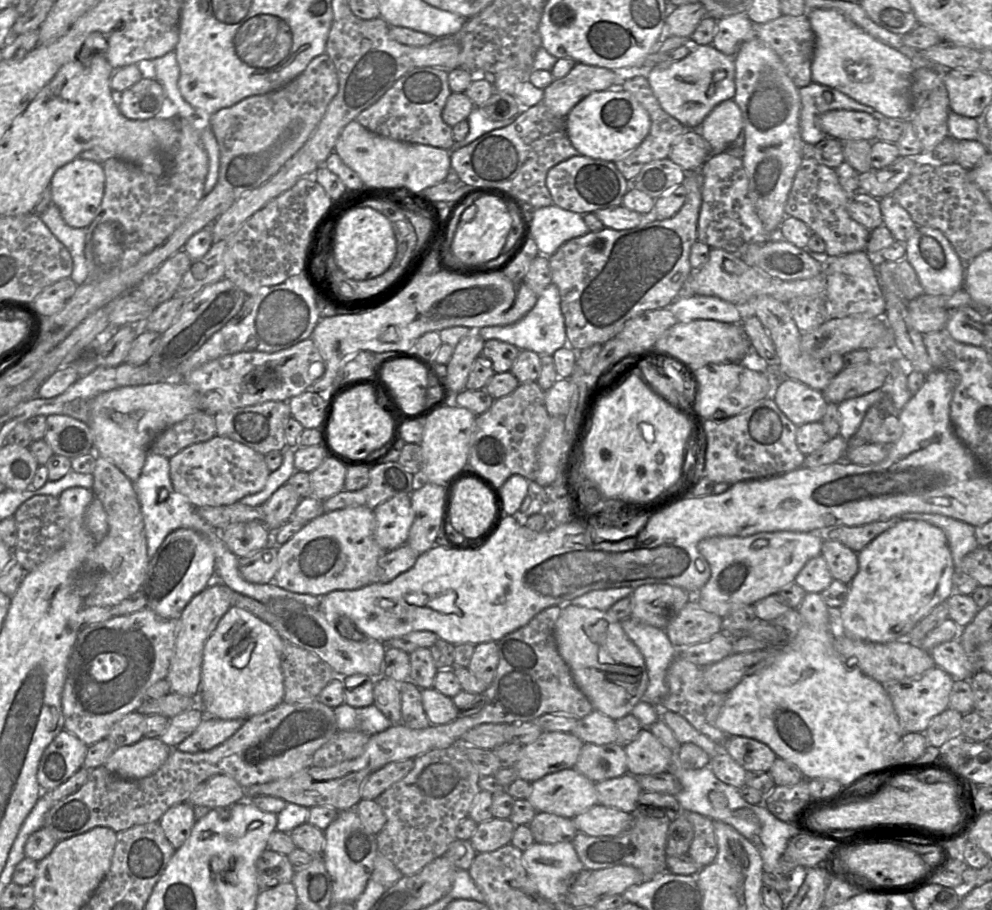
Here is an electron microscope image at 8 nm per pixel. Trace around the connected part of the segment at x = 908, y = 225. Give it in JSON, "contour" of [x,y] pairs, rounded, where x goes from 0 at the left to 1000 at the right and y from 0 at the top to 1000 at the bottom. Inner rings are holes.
{"contour":[[[899,214],[886,219],[890,247],[899,256],[902,265],[912,267],[921,256],[924,246]]]}

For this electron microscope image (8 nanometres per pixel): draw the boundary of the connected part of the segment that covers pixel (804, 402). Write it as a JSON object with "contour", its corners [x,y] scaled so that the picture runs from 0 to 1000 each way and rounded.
{"contour":[[[787,415],[775,436],[803,469],[828,463],[836,443],[829,430],[795,415]]]}

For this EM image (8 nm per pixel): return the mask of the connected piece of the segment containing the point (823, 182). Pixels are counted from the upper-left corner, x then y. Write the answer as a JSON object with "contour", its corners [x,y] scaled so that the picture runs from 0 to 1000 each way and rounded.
{"contour":[[[811,174],[801,192],[791,235],[807,242],[828,259],[836,281],[865,277],[873,274],[878,254],[857,238],[854,231],[856,218],[857,213],[847,203],[842,186],[827,180],[821,174]]]}

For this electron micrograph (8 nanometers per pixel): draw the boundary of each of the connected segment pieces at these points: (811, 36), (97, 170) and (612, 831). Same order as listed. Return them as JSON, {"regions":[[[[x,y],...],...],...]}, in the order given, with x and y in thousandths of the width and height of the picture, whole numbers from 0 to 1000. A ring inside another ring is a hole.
{"regions":[[[[788,15],[783,21],[763,29],[762,40],[785,62],[803,97],[819,91],[818,71],[823,54],[823,41],[814,16],[801,19]]],[[[78,173],[55,188],[49,207],[52,224],[59,230],[66,245],[75,251],[88,251],[100,234],[105,204],[106,191],[103,181]]],[[[603,882],[577,899],[583,914],[600,920],[623,918],[633,911],[638,901],[638,893]]]]}

